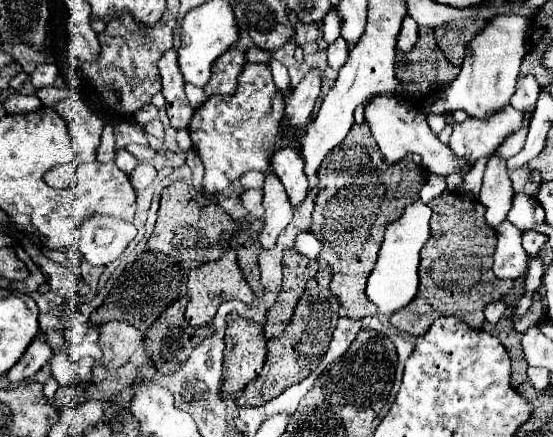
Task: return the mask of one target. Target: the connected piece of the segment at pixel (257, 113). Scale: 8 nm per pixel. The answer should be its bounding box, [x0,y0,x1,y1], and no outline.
[189,62,283,192]

